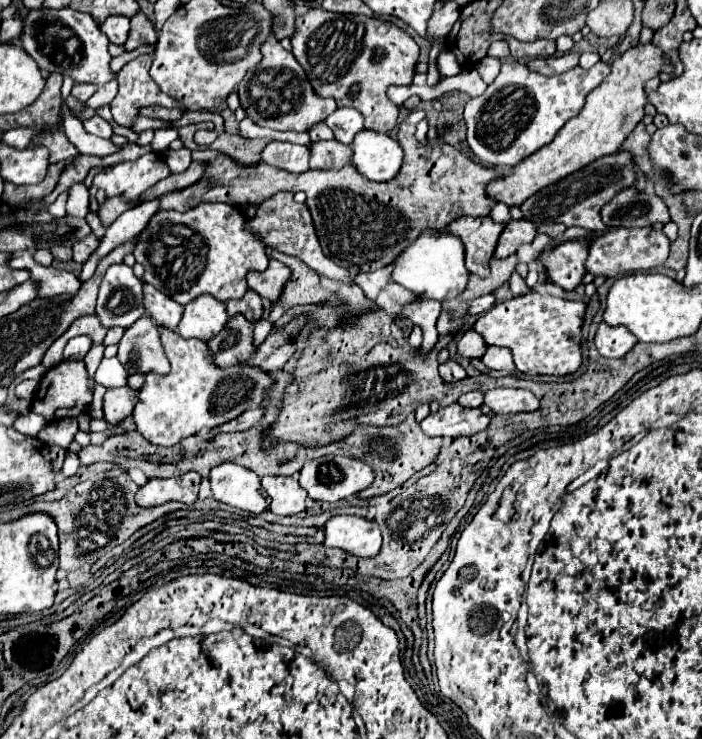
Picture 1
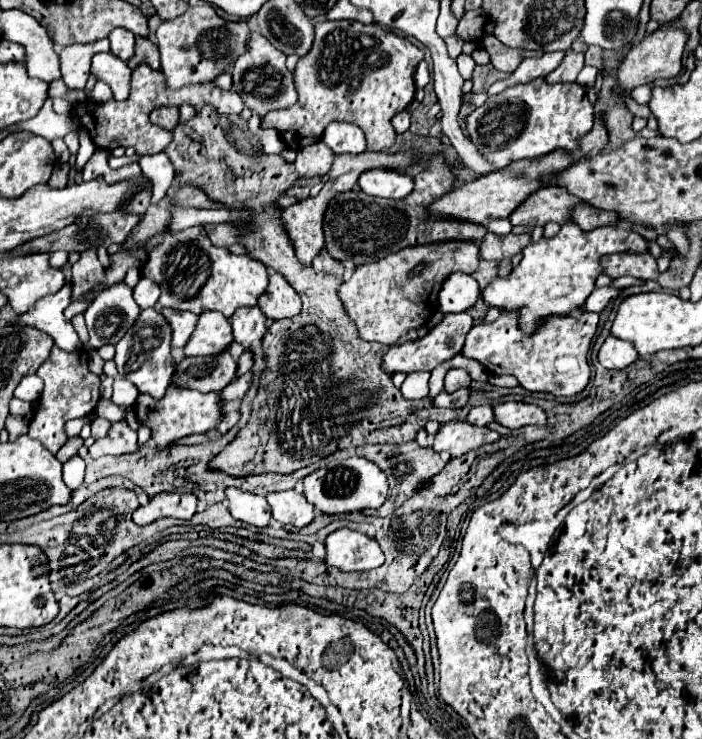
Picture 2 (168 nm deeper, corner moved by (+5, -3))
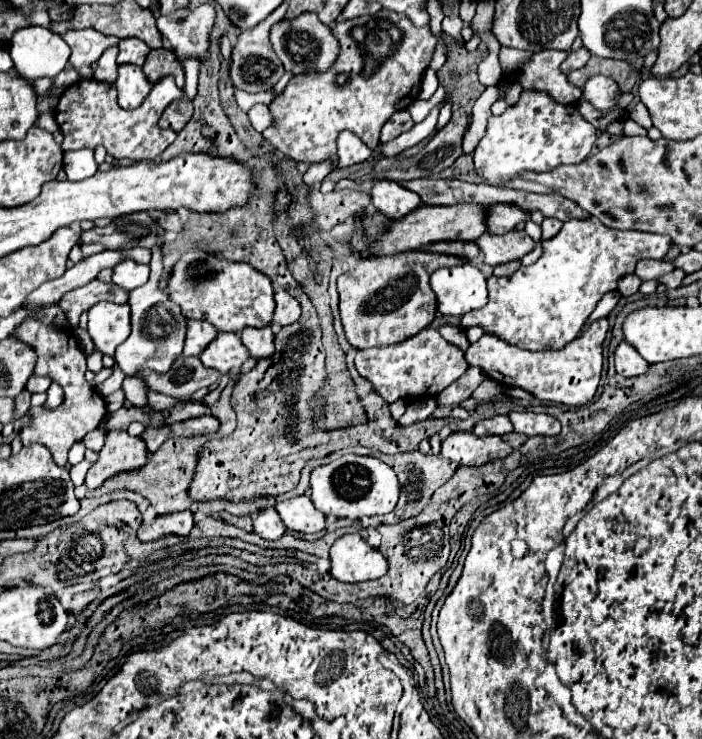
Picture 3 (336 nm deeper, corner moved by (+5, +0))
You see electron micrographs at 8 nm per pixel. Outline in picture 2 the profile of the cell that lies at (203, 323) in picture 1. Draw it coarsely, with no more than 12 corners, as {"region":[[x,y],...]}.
{"region":[[200,313],[184,347],[192,355],[216,355],[234,341],[222,313]]}

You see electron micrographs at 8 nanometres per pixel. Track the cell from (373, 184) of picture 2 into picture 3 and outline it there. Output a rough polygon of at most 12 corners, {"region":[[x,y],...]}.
{"region":[[392,180],[374,182],[370,196],[388,220],[420,206],[418,194]]}

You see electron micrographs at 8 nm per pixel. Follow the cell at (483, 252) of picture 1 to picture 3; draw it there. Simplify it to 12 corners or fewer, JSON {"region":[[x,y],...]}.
{"region":[[366,258],[338,278],[346,340],[404,342],[436,316],[430,276],[462,258]]}

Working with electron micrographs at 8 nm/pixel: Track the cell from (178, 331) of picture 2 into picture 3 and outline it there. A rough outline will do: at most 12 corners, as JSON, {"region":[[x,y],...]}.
{"region":[[188,320],[184,356],[200,356],[216,338],[208,322]]}

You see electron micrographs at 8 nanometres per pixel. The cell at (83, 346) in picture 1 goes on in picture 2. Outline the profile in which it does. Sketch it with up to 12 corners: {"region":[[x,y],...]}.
{"region":[[72,283],[42,297],[18,319],[46,331],[64,351],[80,349],[64,309]]}

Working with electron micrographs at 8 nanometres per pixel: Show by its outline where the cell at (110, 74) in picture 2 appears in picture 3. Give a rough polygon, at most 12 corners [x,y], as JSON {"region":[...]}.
{"region":[[120,66],[116,88],[122,108],[138,108],[152,84],[140,66]]}

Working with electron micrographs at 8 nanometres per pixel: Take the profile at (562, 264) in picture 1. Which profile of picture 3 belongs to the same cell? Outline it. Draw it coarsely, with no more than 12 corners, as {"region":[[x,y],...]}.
{"region":[[568,220],[464,314],[514,346],[562,350],[670,236]]}

